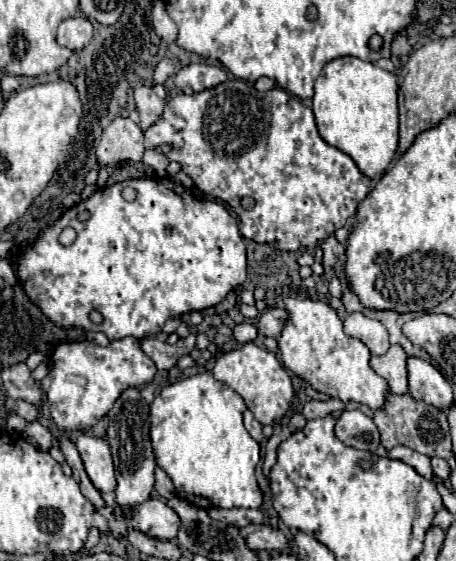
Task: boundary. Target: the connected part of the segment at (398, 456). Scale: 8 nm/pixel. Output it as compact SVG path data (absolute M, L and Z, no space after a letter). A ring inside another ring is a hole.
M396 446L388 452L388 458L394 458L394 460L400 460L408 466L412 466L420 476L424 476L426 480L434 480L434 472L432 472L432 466L430 466L430 458L412 450L412 448L406 448L406 446Z

